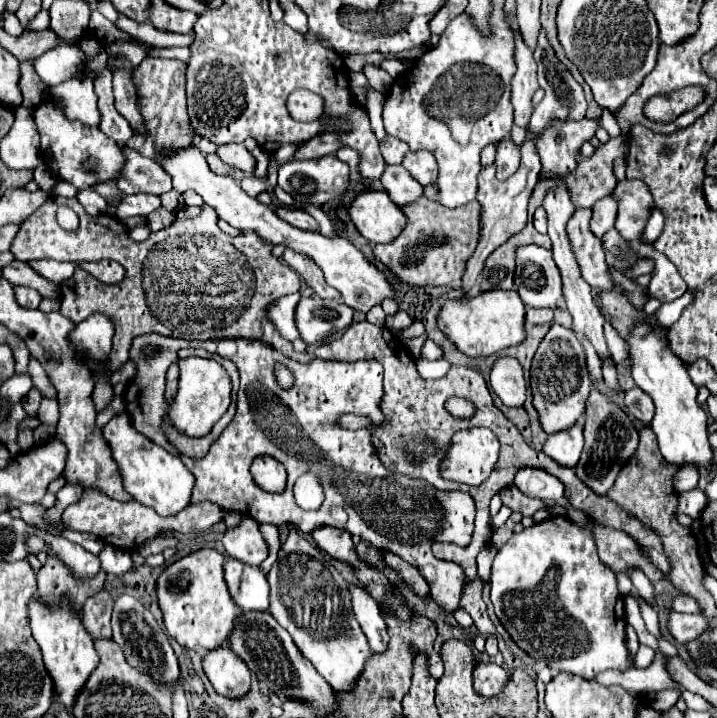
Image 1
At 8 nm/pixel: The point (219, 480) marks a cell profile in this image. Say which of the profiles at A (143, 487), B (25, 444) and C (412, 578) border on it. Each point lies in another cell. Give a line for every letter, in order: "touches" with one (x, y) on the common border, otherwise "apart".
A: touches (191, 473)
B: apart
C: touches (413, 567)

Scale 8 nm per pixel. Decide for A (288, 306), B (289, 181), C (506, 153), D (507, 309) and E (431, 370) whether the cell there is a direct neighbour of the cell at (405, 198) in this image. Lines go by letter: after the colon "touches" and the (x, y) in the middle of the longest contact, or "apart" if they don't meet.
A: apart
B: apart
C: apart
D: apart
E: apart

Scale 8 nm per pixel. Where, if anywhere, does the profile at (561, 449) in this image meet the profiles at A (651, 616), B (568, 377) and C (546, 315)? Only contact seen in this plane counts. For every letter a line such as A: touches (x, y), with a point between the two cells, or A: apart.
A: apart
B: touches (564, 429)
C: apart

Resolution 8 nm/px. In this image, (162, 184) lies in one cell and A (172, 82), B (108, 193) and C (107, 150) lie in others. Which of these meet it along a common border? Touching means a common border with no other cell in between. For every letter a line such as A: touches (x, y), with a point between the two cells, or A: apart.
A: touches (140, 153)
B: touches (118, 187)
C: touches (123, 162)

